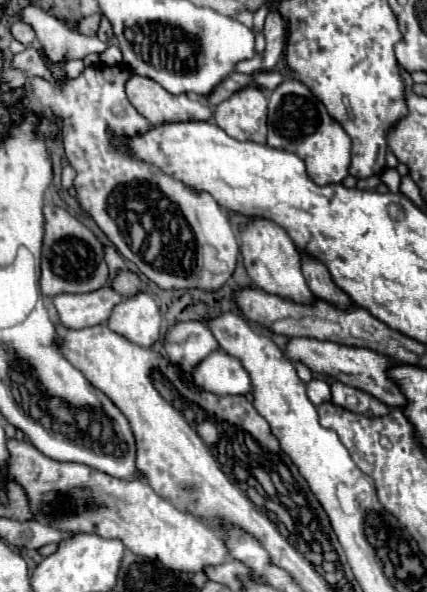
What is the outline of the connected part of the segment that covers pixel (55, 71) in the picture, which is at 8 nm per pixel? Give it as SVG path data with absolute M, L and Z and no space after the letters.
M38 45L38 51L40 51L40 55L42 55L42 61L46 63L46 67L50 69L50 73L52 73L52 79L54 79L54 83L56 85L62 85L62 83L66 83L68 81L68 77L66 77L66 69L64 69L64 65L66 65L66 61L58 61L58 63L52 63L48 57L46 57L46 53L44 53L44 49Z

